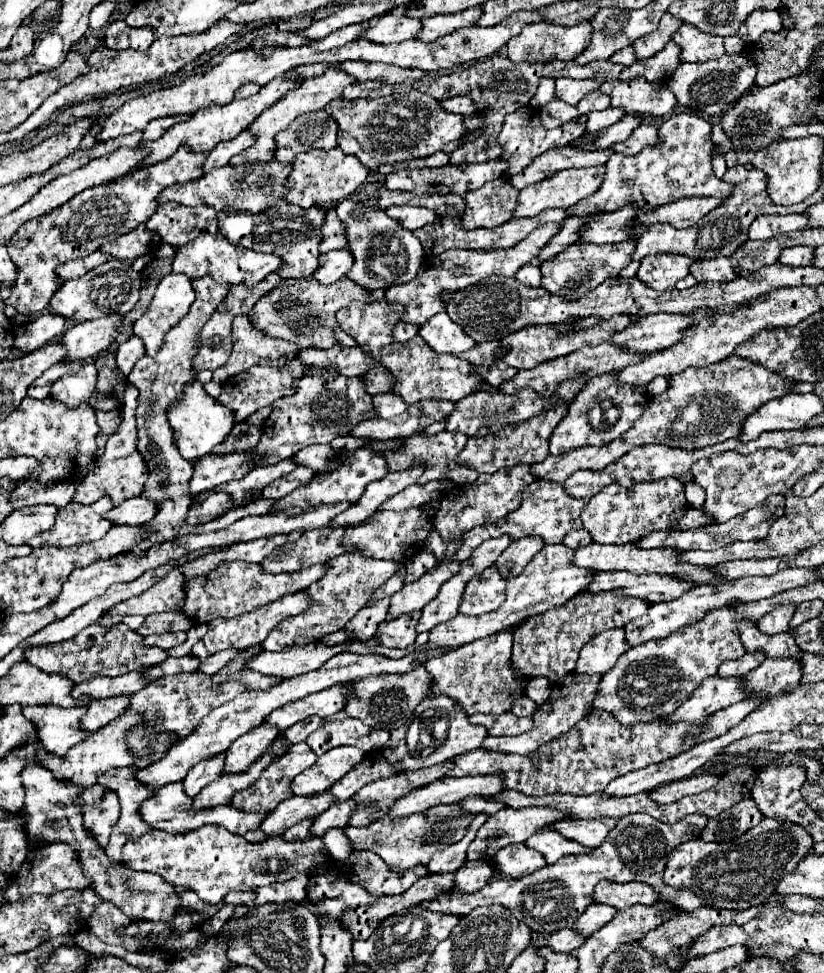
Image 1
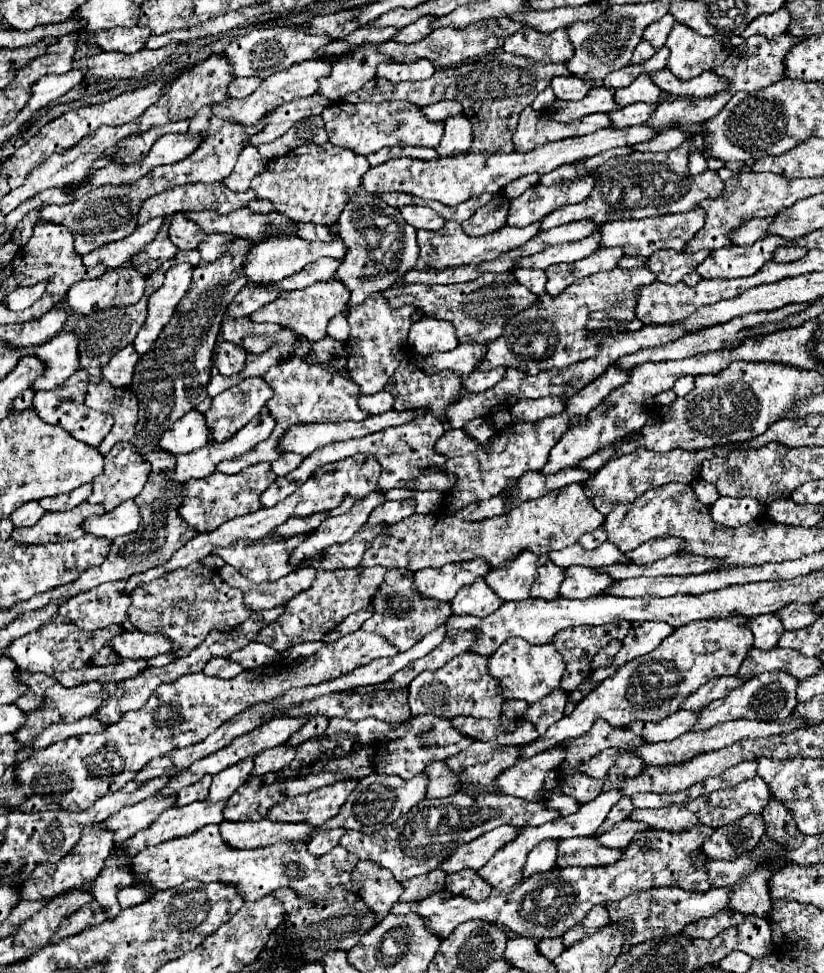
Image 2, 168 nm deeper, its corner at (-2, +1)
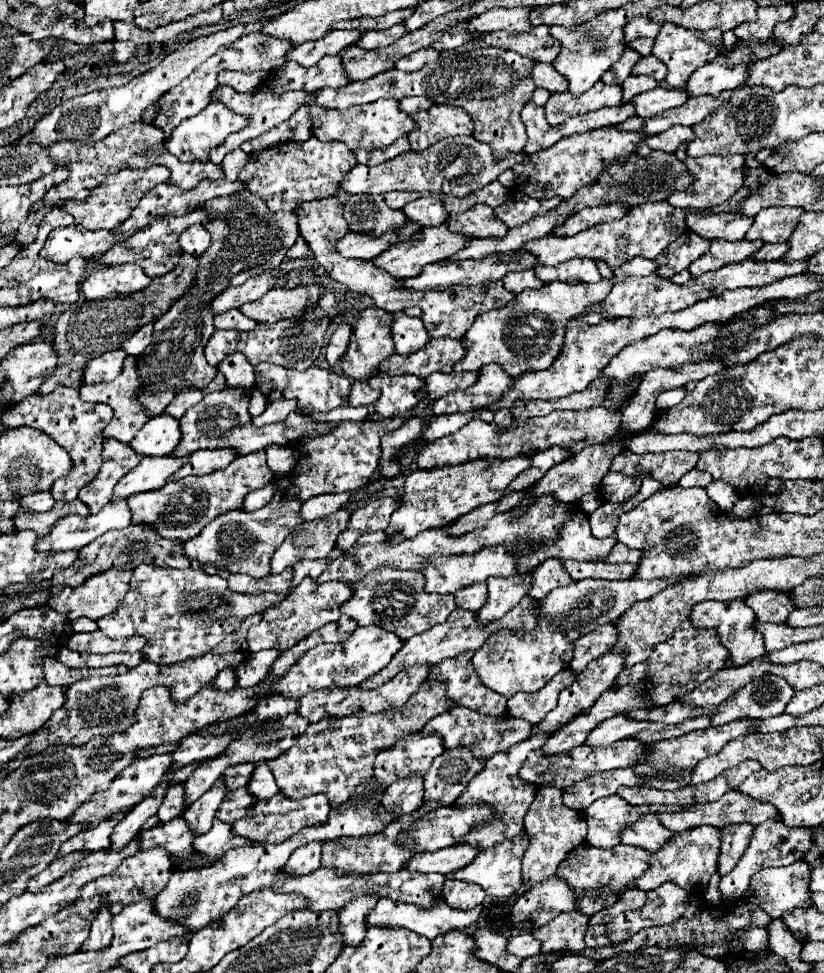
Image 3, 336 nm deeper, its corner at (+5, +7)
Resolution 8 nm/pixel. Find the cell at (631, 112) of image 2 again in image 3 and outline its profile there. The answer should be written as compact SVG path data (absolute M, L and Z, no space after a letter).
M656 88L654 92L638 94L632 102L636 104L636 116L650 118L650 116L656 116L660 112L666 112L670 108L682 106L688 98L690 98L690 94L686 90L668 90L668 88L664 90L664 88Z

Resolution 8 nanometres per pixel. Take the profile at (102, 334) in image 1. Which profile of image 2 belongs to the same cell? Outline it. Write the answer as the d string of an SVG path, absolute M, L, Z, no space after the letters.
M61 332L53 340L33 350L33 354L47 364L45 374L37 378L37 382L33 382L33 390L53 390L79 370L77 344L79 344L77 334Z

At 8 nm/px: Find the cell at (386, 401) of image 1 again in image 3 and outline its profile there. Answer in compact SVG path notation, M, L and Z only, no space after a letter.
M356 380L352 384L352 392L350 392L350 404L352 406L370 406L378 400L380 392L378 390L372 390L368 386L366 380Z

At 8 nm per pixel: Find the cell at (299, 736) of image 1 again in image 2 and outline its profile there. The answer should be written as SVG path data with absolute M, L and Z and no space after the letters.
M287 742L281 744L281 746L273 746L269 750L263 750L257 758L255 758L255 768L251 774L257 774L257 776L263 776L267 772L277 772L281 770L283 766L287 766L293 758L295 758L295 752L297 752L297 746L289 746Z

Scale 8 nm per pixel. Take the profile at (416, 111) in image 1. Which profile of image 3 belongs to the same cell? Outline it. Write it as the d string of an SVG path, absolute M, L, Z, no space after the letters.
M392 98L376 100L370 104L362 104L346 110L328 110L318 104L310 104L310 114L312 114L312 132L316 138L344 142L350 150L386 148L394 144L402 134L408 134L410 130L416 128L414 120L408 114L404 114L398 108L398 100L392 100Z

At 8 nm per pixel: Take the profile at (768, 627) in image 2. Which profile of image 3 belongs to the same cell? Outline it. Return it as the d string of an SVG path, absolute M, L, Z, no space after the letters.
M734 600L734 602L700 602L694 606L692 614L690 614L690 622L696 630L716 630L720 642L726 646L726 650L730 652L730 658L728 658L728 664L726 668L738 668L738 666L744 666L760 656L766 654L766 648L764 648L764 640L762 640L762 634L760 632L754 632L750 628L750 624L754 624L754 612L742 602L742 600Z

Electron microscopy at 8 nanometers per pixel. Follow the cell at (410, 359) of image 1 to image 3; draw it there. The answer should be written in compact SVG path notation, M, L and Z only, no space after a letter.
M380 372L374 378L370 378L368 384L382 392L378 402L374 404L374 410L376 414L384 418L404 414L422 400L422 396L418 396L418 388L422 388L424 380L418 380L416 376L392 376L390 378Z

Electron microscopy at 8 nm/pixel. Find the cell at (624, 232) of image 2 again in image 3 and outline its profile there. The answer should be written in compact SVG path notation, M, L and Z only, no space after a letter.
M646 202L640 206L634 206L628 210L628 216L622 220L598 224L598 228L588 228L586 232L580 232L578 236L544 236L536 240L528 240L522 250L538 258L542 266L556 266L560 262L566 262L570 258L592 258L592 260L604 260L612 270L620 268L624 262L642 256L648 260L654 260L668 244L672 244L682 232L686 230L686 212L680 208L674 208L664 202Z

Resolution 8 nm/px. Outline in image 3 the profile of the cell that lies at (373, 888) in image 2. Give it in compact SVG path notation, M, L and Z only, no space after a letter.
M354 900L354 904L348 904L342 912L340 912L340 934L344 938L346 946L358 946L364 936L366 936L366 924L362 924L362 920L366 920L366 912L370 908L374 908L378 900Z

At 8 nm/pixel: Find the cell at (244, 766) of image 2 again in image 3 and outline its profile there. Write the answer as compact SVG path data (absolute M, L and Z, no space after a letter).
M214 784L208 792L204 792L186 812L184 812L184 820L190 826L190 832L194 832L194 836L206 834L212 828L212 820L214 814L222 802L222 798L226 796L226 788L222 788L222 784Z

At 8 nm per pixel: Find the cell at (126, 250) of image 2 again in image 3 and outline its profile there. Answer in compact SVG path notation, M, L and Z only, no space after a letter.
M76 224L68 228L56 228L50 232L40 256L56 264L66 264L72 256L92 258L94 254L104 254L128 236L130 234L114 234L106 230L86 230Z

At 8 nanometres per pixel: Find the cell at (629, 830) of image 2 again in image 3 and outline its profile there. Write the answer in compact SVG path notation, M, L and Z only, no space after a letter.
M656 814L646 816L646 820L638 820L634 828L628 828L628 832L622 832L622 842L630 846L644 848L648 852L660 850L664 844L668 844L676 834L670 832L666 826L662 826L660 818Z

